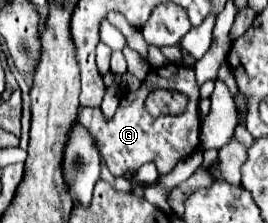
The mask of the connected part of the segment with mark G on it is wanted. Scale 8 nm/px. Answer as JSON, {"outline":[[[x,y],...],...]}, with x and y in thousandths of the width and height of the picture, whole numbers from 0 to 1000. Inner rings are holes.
{"outline":[[[631,278],[571,314],[571,341],[593,350],[593,377],[571,377],[571,395],[653,404],[705,439],[683,511],[593,529],[556,520],[556,502],[541,493],[541,439],[563,422],[563,341],[549,341],[511,404],[474,404],[451,422],[444,484],[414,547],[392,538],[369,480],[317,480],[295,502],[295,547],[340,592],[340,610],[354,610],[354,646],[369,646],[377,700],[429,789],[459,789],[474,762],[511,762],[541,726],[578,726],[593,744],[593,780],[616,789],[653,753],[668,717],[698,709],[743,655],[743,386],[728,368],[720,305]]]}

